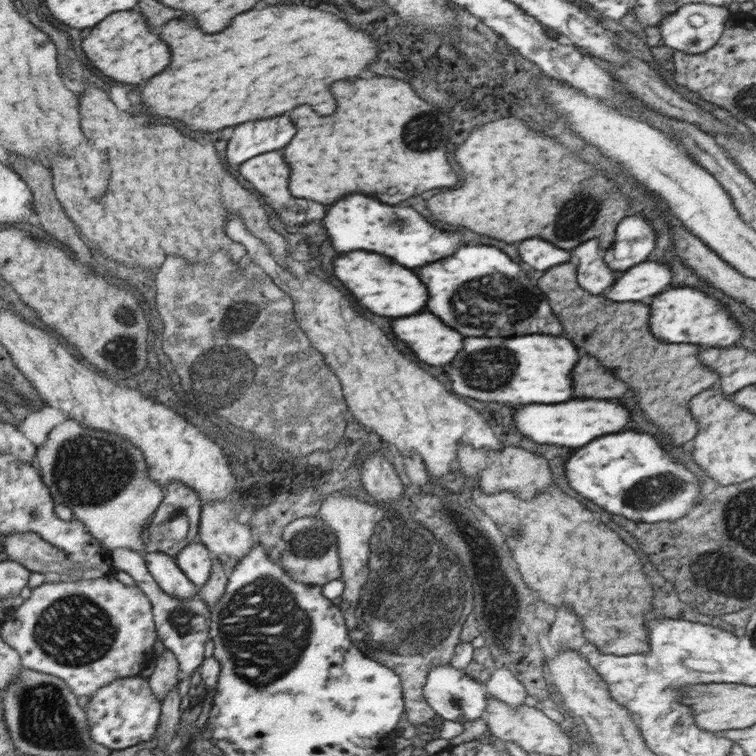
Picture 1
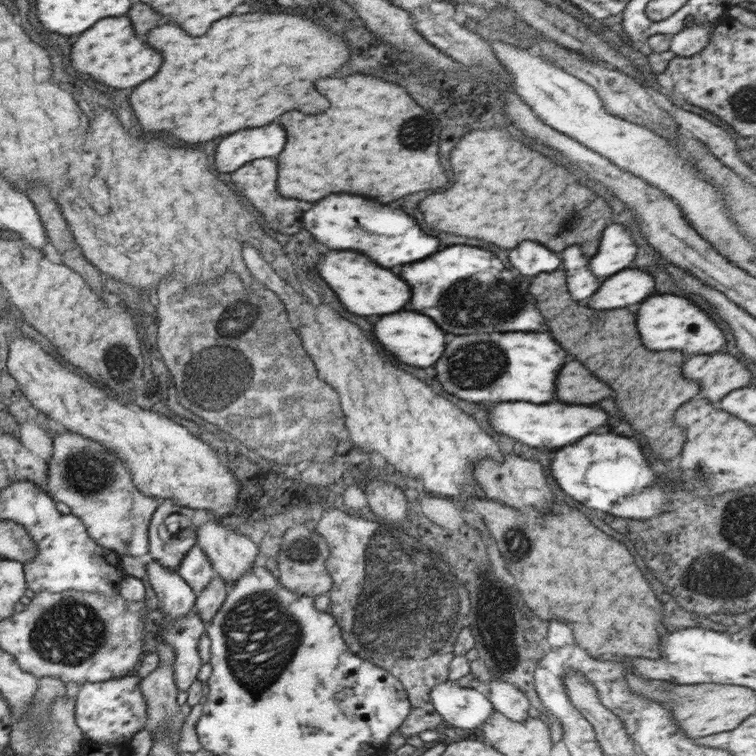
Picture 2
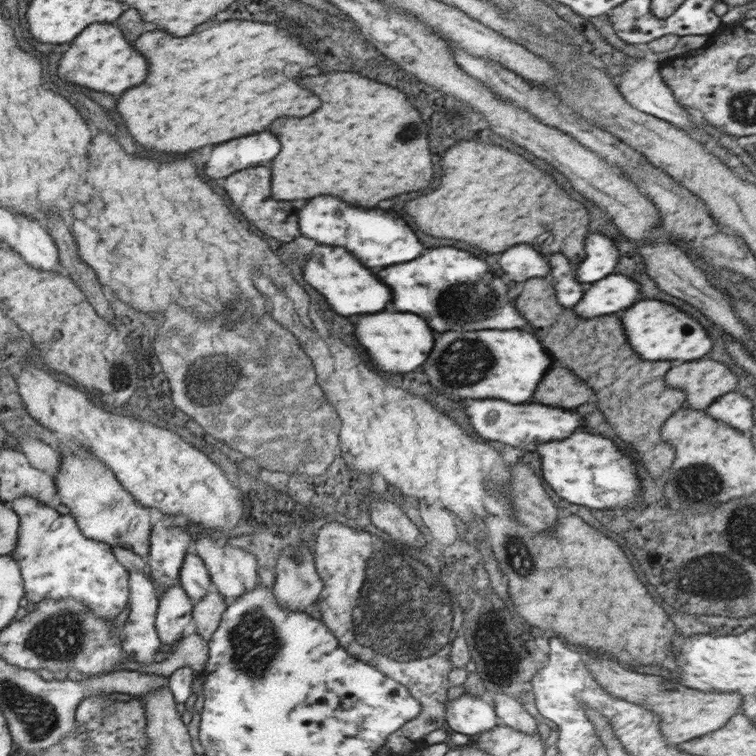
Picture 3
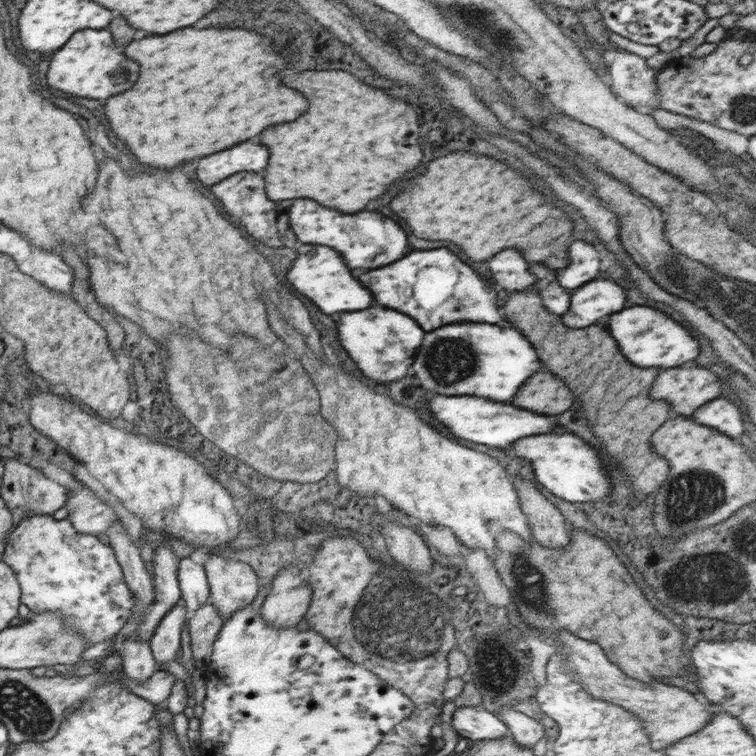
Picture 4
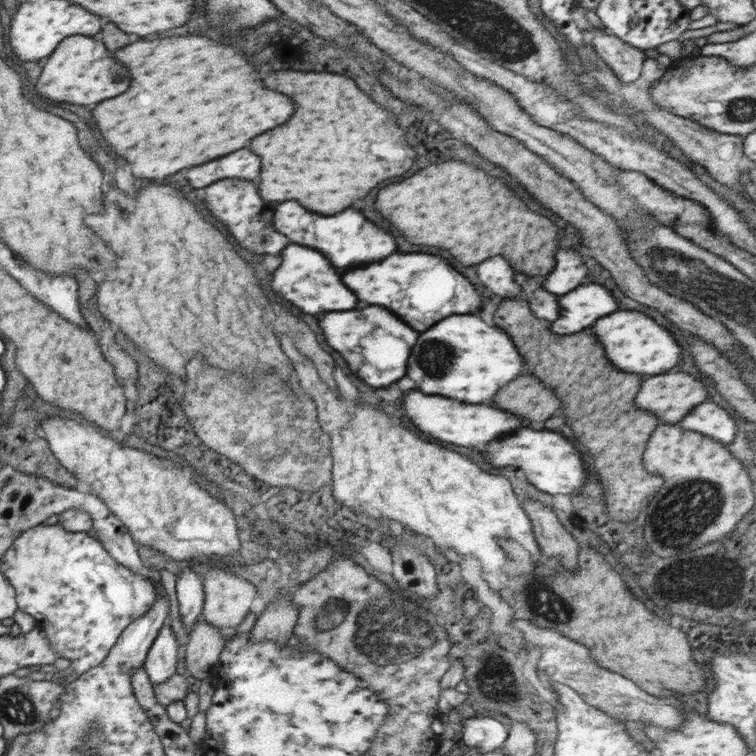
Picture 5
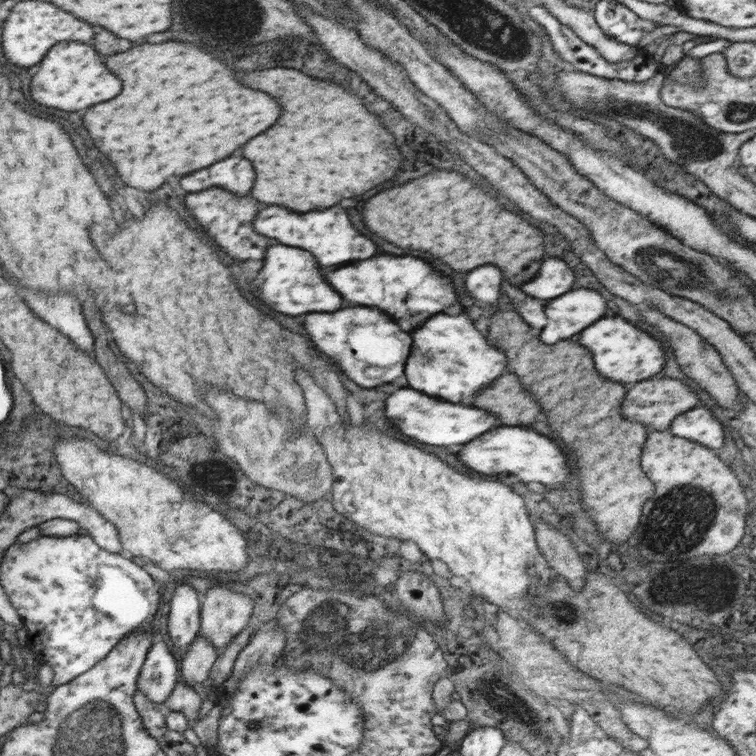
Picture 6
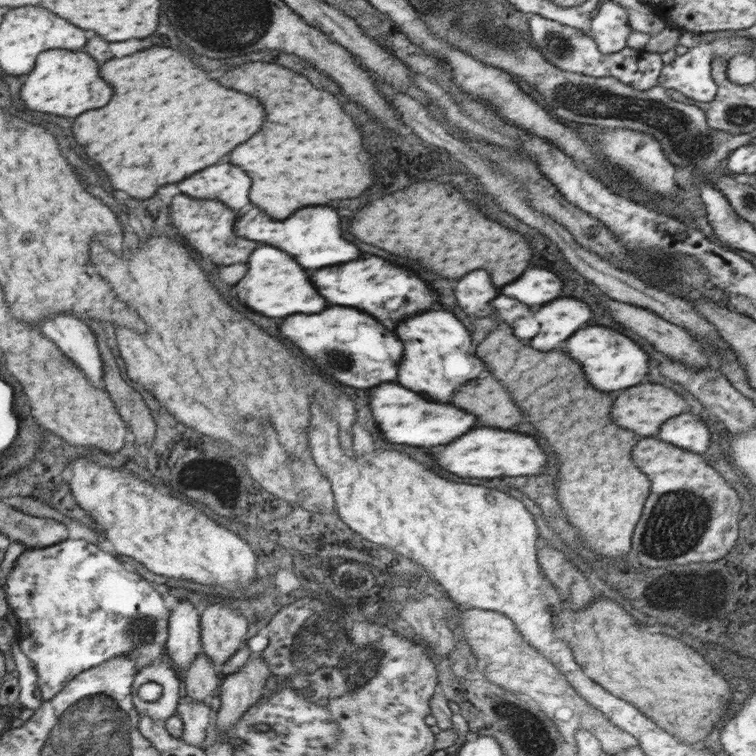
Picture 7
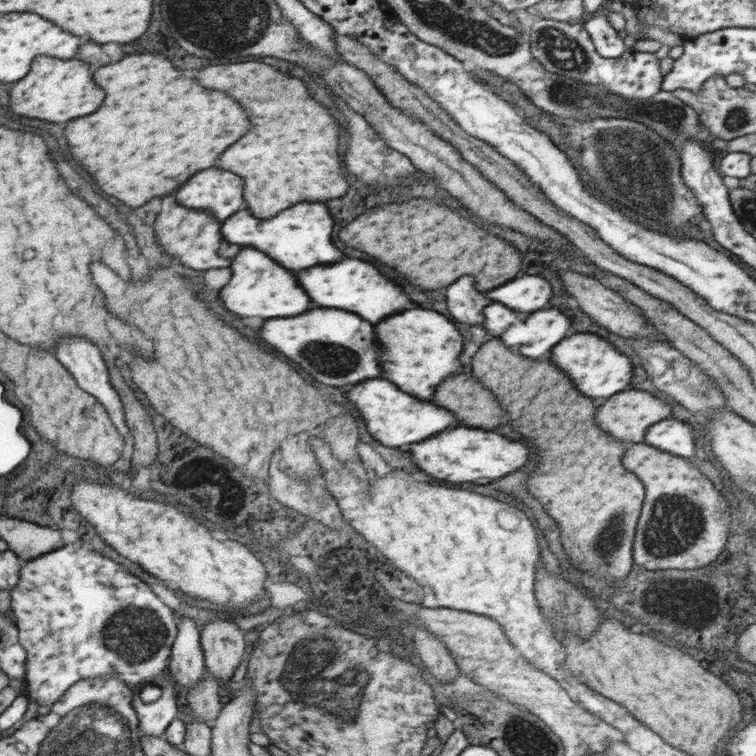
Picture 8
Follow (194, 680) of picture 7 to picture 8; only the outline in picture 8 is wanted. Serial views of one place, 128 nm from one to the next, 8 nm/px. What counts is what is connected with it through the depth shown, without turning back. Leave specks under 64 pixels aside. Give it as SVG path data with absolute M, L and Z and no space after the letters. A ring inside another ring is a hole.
M206 671L204 679L196 687L185 692L187 704L189 705L191 720L214 722L224 704L220 702L221 695L218 695L218 688L221 682Z

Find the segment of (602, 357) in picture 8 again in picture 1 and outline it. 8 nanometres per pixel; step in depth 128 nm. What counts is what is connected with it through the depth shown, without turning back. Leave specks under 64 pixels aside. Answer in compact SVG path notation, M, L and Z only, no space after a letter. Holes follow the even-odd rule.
M670 287L654 296L650 304L650 330L667 343L688 343L702 348L730 347L743 335L744 326L714 296L694 288Z

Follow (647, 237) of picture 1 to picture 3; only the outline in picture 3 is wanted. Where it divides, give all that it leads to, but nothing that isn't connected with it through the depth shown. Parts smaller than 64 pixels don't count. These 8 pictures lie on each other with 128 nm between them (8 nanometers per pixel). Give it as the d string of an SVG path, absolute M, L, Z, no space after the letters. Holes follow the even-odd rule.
M591 232L584 238L584 260L576 265L576 279L594 283L611 275L622 253L614 239L604 233Z

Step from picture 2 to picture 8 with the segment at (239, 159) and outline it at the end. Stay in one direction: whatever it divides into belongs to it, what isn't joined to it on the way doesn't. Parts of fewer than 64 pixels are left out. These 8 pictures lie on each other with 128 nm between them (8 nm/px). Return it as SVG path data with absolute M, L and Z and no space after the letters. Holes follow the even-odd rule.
M208 168L196 174L196 178L192 178L192 182L188 182L188 186L184 186L176 198L180 198L180 202L191 209L210 209L222 221L244 208L242 192L244 180L238 174Z

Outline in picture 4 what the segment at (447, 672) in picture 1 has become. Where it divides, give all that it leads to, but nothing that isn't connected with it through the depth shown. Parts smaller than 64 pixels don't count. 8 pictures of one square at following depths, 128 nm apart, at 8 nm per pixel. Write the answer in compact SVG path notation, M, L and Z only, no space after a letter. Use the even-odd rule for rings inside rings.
M483 705L458 707L452 716L452 728L470 743L498 739L508 733L506 724Z

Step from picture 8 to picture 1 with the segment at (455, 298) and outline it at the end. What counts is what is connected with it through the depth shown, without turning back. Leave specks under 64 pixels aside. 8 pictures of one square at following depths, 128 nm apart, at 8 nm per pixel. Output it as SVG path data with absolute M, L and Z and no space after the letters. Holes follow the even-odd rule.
M528 238L518 246L520 258L536 270L548 270L553 266L573 260L572 250L554 246L540 238Z

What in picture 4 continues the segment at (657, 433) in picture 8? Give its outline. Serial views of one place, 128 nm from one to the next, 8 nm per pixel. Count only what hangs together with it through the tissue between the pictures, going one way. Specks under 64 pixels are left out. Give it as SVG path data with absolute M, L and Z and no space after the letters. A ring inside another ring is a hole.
M716 398L700 409L692 416L694 421L704 426L710 426L732 439L741 437L744 432L744 420L740 408L726 398Z

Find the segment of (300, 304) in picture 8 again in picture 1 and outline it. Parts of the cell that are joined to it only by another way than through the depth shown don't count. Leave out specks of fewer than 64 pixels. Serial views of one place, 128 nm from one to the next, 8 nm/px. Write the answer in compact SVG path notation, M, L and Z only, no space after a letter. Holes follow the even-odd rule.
M350 252L334 260L334 274L342 284L350 290L350 294L360 302L360 306L368 308L378 316L412 316L420 314L428 304L428 288L420 282L420 278L410 270L404 268L380 254L372 252Z

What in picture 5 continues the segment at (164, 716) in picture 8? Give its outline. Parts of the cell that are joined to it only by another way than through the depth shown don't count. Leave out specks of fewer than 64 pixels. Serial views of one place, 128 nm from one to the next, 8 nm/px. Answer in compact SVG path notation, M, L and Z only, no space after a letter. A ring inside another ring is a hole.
M168 619L151 646L147 662L144 665L146 673L150 677L150 683L156 686L171 680L176 672L176 662L178 662L178 644L176 644L176 636L170 628Z

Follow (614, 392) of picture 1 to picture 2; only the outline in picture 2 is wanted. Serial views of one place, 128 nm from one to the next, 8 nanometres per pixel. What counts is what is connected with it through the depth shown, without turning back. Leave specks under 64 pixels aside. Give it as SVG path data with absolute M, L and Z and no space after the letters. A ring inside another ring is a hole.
M568 360L557 376L556 398L568 404L594 405L611 397L613 390L601 382L584 363Z

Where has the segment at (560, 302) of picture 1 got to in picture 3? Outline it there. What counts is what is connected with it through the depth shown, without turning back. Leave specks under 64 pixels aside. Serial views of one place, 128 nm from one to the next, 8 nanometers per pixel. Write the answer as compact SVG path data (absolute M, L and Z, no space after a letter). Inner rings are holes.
M534 277L525 281L526 285L514 300L514 306L528 324L533 326L531 332L540 339L542 345L545 345L545 349L556 365L567 366L570 372L576 374L589 388L593 389L593 401L600 411L603 411L606 422L612 426L618 437L638 452L647 472L652 474L651 477L665 476L674 462L675 449L662 439L660 430L667 418L686 406L687 400L682 390L670 387L665 380L668 370L672 369L675 362L648 361L640 358L628 343L626 333L622 329L622 321L615 313L590 319L578 317L572 308L560 305L556 299L556 289L550 279Z

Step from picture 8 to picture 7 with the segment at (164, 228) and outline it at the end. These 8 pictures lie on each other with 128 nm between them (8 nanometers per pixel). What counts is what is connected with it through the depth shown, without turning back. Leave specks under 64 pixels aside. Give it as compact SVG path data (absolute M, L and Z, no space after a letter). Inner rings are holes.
M174 196L170 204L170 220L172 226L176 226L178 234L198 252L204 252L202 256L210 258L216 264L236 264L236 262L248 262L248 256L254 248L258 248L262 242L252 242L246 238L240 238L234 234L234 224L238 220L238 212L230 210L220 200L198 200L190 196Z

